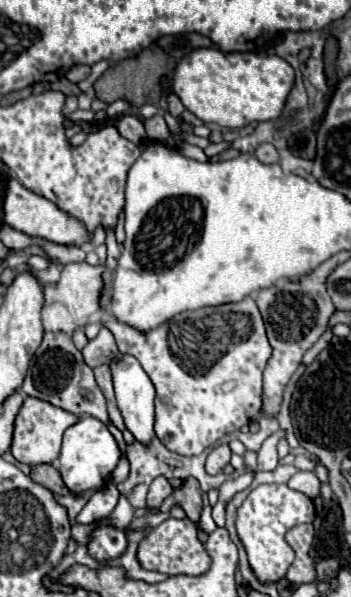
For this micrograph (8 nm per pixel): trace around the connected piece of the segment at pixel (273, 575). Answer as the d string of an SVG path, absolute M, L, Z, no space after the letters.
M260 485L248 495L248 499L238 509L236 529L240 541L246 547L248 561L260 581L280 581L282 577L286 577L286 571L294 561L294 551L284 541L284 535L294 525L312 523L314 515L316 511L312 499L290 489L288 485Z

